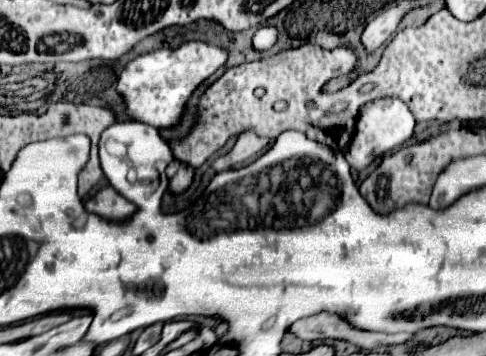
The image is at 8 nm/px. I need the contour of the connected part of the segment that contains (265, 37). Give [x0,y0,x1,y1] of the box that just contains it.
[254,25,276,51]

